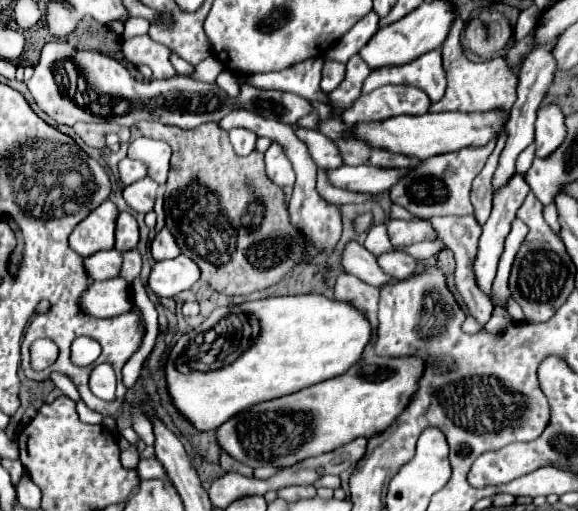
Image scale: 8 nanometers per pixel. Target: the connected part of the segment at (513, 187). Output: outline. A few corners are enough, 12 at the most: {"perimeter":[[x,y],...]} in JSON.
{"perimeter":[[515,175],[483,225],[475,277],[491,295],[503,241],[529,187]]}

